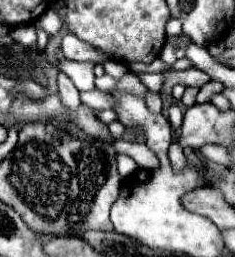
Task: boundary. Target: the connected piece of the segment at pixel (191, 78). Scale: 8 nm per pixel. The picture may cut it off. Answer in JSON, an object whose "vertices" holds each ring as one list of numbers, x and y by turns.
{"vertices":[[190,67,186,71,166,71,166,85,162,93,170,93,176,83,182,83,186,87,202,87,208,81,210,81,210,75,196,67]]}

